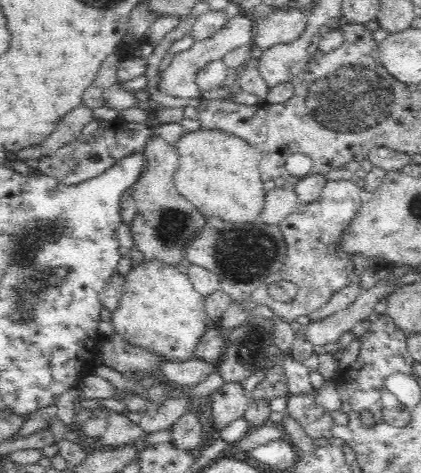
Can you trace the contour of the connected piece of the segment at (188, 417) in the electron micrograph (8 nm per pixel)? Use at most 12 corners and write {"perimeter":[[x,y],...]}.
{"perimeter":[[186,411],[171,427],[169,441],[196,453],[206,435],[199,415]]}

